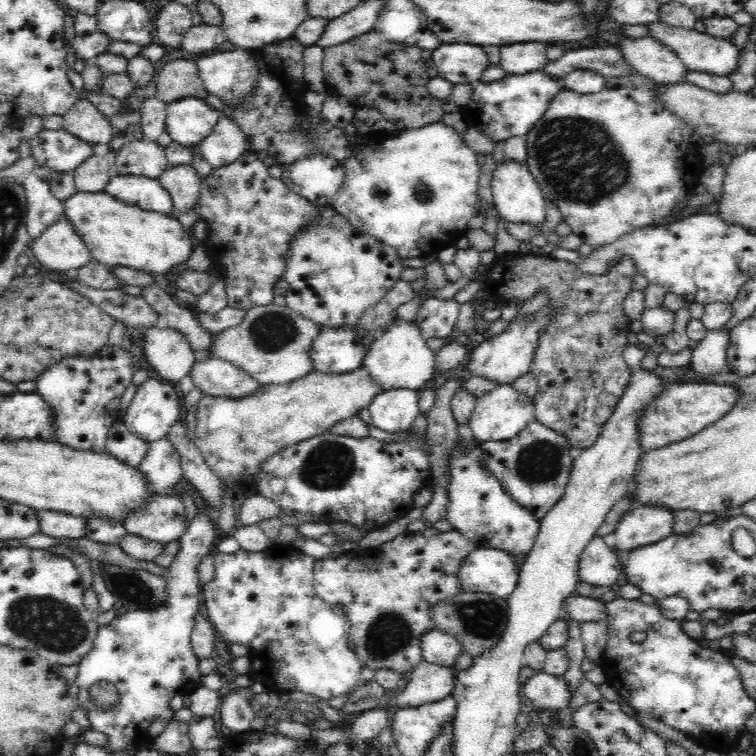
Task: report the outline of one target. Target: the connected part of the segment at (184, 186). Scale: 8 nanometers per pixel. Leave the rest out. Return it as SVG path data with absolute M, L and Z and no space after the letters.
M190 164L169 166L158 178L159 183L170 193L173 210L182 212L193 208L198 200L201 177Z

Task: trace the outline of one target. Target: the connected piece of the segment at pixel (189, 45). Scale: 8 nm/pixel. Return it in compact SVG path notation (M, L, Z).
M204 23L194 25L186 31L181 42L181 48L186 52L195 52L201 55L215 52L215 49L226 40L219 26L210 26Z

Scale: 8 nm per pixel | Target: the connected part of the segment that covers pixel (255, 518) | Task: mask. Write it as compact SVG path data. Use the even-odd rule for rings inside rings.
M258 494L240 500L237 511L237 527L258 525L261 520L268 520L282 514L282 509L274 501Z

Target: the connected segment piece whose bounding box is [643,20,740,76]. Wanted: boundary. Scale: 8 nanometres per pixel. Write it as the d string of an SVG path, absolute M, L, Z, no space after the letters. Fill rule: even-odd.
M659 20L643 25L647 28L646 36L665 43L681 59L688 72L695 70L696 72L707 72L708 74L724 76L724 74L730 74L732 70L738 68L740 49L734 46L729 39L714 37L714 35L709 35L706 32L698 33L694 29L686 30L685 28L673 27Z

